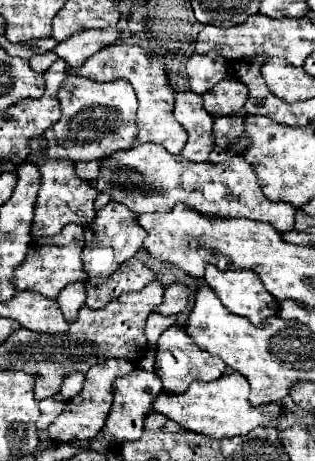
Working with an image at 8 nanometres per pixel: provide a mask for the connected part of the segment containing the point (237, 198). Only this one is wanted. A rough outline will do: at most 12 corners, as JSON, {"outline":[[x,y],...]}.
{"outline":[[159,144],[99,164],[99,192],[133,212],[177,202],[291,230],[235,156],[195,164]]}

